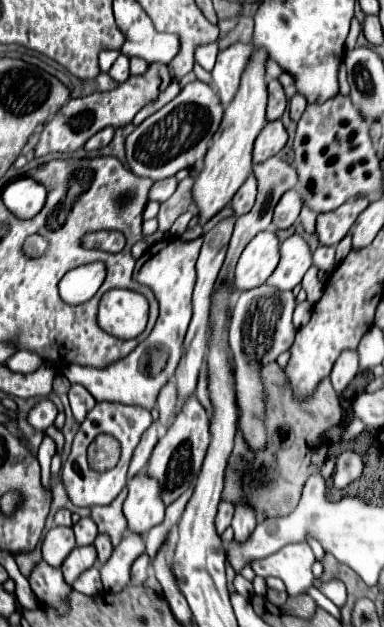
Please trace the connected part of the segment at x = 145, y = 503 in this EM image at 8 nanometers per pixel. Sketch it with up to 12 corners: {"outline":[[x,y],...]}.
{"outline":[[136,475],[128,481],[128,531],[146,535],[166,506],[160,485]]}

